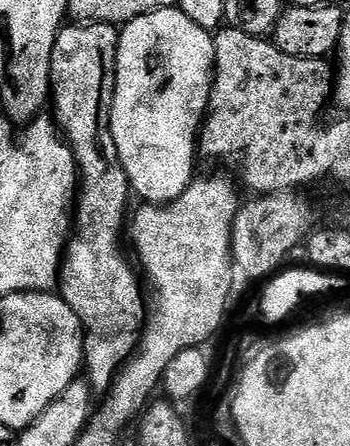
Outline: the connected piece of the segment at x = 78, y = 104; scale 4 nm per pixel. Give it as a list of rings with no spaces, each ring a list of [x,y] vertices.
[[[70,22],[63,27],[56,38],[56,46],[52,50],[52,66],[50,67],[50,90],[52,93],[52,108],[54,104],[54,112],[52,111],[52,119],[58,126],[59,133],[69,144],[74,160],[78,164],[79,186],[76,193],[76,207],[72,212],[72,236],[73,239],[67,243],[62,257],[62,267],[60,269],[60,295],[62,299],[68,302],[68,306],[72,306],[72,310],[76,314],[76,318],[82,324],[82,355],[84,357],[84,376],[88,381],[91,389],[95,393],[105,394],[110,391],[110,387],[114,385],[114,379],[118,377],[122,371],[123,364],[133,356],[134,351],[138,348],[138,341],[142,339],[142,329],[146,326],[148,319],[148,304],[142,301],[142,288],[138,285],[138,280],[134,277],[134,272],[130,269],[130,264],[126,261],[126,256],[122,253],[122,236],[124,240],[124,229],[128,224],[128,212],[126,216],[126,203],[132,200],[132,189],[130,179],[126,177],[124,166],[118,157],[118,151],[114,145],[112,138],[112,130],[110,129],[110,117],[104,111],[104,106],[108,106],[114,100],[114,75],[116,74],[116,66],[118,65],[118,37],[119,29],[113,24],[91,24],[89,22]]]

